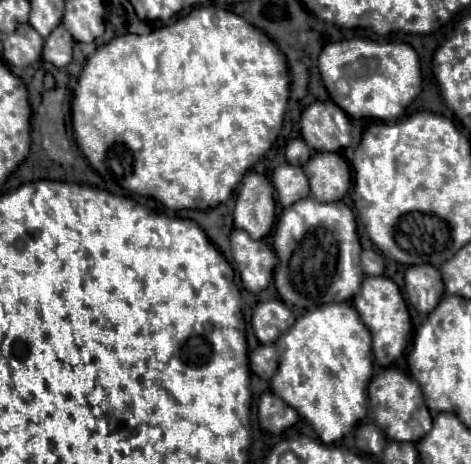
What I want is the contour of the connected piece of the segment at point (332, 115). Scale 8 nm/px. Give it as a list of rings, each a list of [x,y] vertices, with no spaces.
[[[331,100],[315,101],[301,114],[301,136],[314,151],[339,152],[351,143],[350,117]]]

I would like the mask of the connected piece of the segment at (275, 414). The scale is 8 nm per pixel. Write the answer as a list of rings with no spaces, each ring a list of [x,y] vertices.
[[[263,392],[259,400],[259,424],[271,434],[283,434],[297,422],[297,410],[287,406],[281,398],[275,398],[273,392]]]

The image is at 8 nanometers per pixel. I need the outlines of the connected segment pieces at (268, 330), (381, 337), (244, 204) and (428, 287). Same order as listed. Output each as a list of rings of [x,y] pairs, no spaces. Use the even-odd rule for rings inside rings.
[[[281,300],[259,302],[253,310],[253,332],[261,344],[273,344],[295,322],[293,312]]]
[[[367,276],[361,284],[359,294],[353,298],[353,306],[373,336],[375,360],[381,366],[391,366],[403,354],[403,348],[407,344],[407,336],[411,332],[409,310],[407,310],[403,296],[401,296],[399,286],[387,276]]]
[[[249,170],[239,186],[235,204],[235,228],[247,230],[251,238],[263,238],[275,222],[273,186],[267,176]]]
[[[431,264],[409,266],[405,270],[405,290],[413,308],[421,314],[429,314],[443,296],[443,280],[439,270]]]

